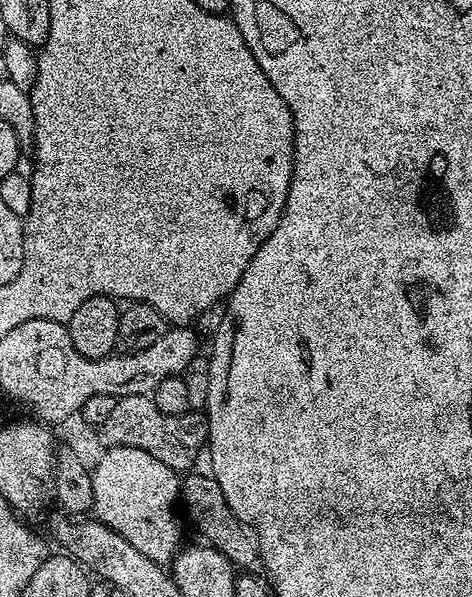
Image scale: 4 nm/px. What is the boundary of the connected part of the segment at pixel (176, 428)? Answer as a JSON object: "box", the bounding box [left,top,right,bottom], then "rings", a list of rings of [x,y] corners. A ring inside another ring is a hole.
{"box":[98,395,208,473],"rings":[[[151,395],[119,396],[114,409],[110,409],[110,417],[106,417],[106,421],[99,424],[98,431],[108,447],[146,449],[150,457],[158,457],[162,465],[178,473],[188,473],[193,470],[196,455],[205,450],[208,441],[208,421],[203,414],[162,413],[162,409],[158,409]]]}

